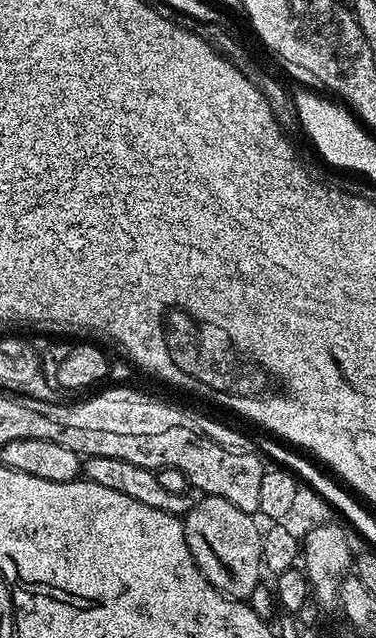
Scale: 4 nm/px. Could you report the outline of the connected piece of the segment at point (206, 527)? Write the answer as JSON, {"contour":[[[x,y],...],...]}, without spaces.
{"contour":[[[204,495],[199,500],[193,504],[192,510],[182,517],[190,555],[195,559],[202,575],[206,575],[206,579],[218,592],[233,599],[248,599],[251,592],[262,583],[260,573],[262,574],[263,539],[261,527],[259,529],[256,526],[257,518],[242,511],[242,507],[234,507],[230,499]]]}

